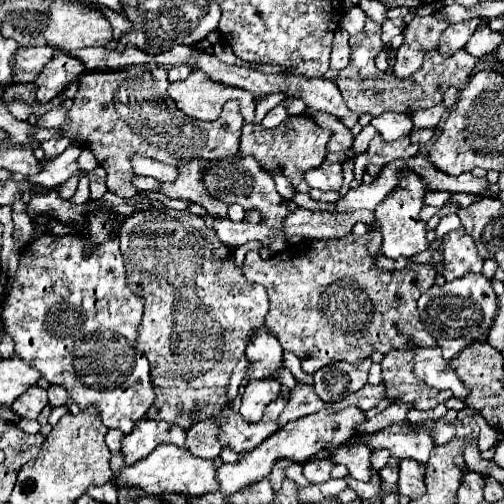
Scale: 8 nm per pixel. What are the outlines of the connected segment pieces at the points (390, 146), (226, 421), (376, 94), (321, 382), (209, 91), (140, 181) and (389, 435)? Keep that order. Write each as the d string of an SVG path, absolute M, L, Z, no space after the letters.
M377 135L371 143L369 143L369 149L367 149L367 155L369 155L369 163L367 163L367 173L371 177L379 175L379 171L395 161L395 159L401 159L401 157L409 157L409 139L399 139L399 141L393 141L393 143L387 143L381 139L381 135Z
M283 397L271 401L267 405L267 409L263 413L263 419L259 423L247 423L233 409L221 411L217 415L217 419L221 423L219 443L229 445L237 453L251 451L253 447L263 443L263 439L267 439L267 435L273 435L275 431L279 431L279 415L283 413L283 407L285 407L287 401Z
M367 19L365 29L361 33L357 33L355 37L349 39L351 45L351 63L349 67L339 71L339 77L335 79L337 87L343 93L343 99L347 103L347 107L355 113L369 113L369 115L379 115L385 111L395 111L395 113L415 113L421 107L433 107L435 103L441 101L441 95L447 87L457 87L463 89L467 83L467 77L473 75L473 69L477 65L479 59L475 59L473 55L467 55L467 51L457 51L455 55L443 57L439 55L439 51L429 51L423 63L423 71L417 71L415 75L411 75L409 79L397 79L395 75L387 75L383 71L379 71L375 67L375 55L383 49L383 41L381 39L382 27L377 25L375 21Z
M365 359L359 365L339 361L339 363L331 363L327 367L321 367L313 375L313 387L325 403L343 401L347 395L351 395L367 385L367 375L369 375L371 363L373 363L371 359Z
M199 69L191 71L191 75L185 81L171 83L169 95L175 101L175 105L193 119L215 121L221 113L221 107L229 99L239 101L241 115L245 121L253 121L255 117L255 99L249 91L215 83Z
M135 176L132 183L138 191L157 191L160 182L152 177Z
M397 423L373 435L357 435L359 443L373 449L389 449L397 459L415 459L419 463L427 463L429 453L433 449L433 439L425 427L413 431L411 423Z

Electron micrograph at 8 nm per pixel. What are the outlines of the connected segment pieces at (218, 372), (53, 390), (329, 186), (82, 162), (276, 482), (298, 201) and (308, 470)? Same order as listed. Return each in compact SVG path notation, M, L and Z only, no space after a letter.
M159 201L153 203L151 209L137 211L123 221L119 227L119 243L127 269L127 285L145 299L137 349L149 359L157 405L169 405L175 407L175 411L181 409L181 415L189 415L195 407L199 407L199 415L221 411L227 401L233 367L243 355L251 331L265 325L269 311L267 293L257 283L245 279L243 271L235 265L233 251L219 241L213 229L205 227L203 217L185 213L181 221Z
M51 385L51 387L47 389L47 393L49 393L49 405L51 405L51 407L59 407L59 405L65 405L65 403L69 401L65 387Z
M323 161L319 169L311 171L311 187L321 189L321 191L339 191L343 185L343 173L341 173L341 163L331 163Z
M83 149L83 151L81 151L77 163L79 163L79 169L81 169L81 171L93 171L93 169L97 167L97 159L95 159L95 155L91 155L89 149Z
M281 459L281 461L275 463L275 467L273 467L271 475L269 475L269 481L271 481L271 487L273 487L275 493L279 493L281 483L283 483L283 479L285 479L285 469L287 469L289 465L291 465L289 459Z
M296 193L293 201L299 208L327 211L330 213L335 210L335 205L333 205L333 203L315 201L307 193Z
M315 459L303 465L303 475L309 479L309 483L327 483L331 479L331 469L335 463L331 463L329 459Z

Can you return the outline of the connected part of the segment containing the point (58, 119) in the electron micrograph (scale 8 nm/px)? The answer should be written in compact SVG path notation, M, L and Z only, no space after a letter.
M57 105L49 113L37 117L37 127L61 127L65 121L67 121L67 109L63 105Z

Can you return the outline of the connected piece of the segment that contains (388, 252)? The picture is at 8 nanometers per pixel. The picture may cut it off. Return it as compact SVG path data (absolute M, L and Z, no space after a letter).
M409 173L401 179L401 183L395 187L395 191L375 209L375 219L381 223L381 235L383 235L381 253L385 257L389 257L389 259L413 257L413 255L429 249L429 241L425 237L425 221L419 217L419 213L425 205L423 201L425 201L427 193L431 193L427 181L415 173Z

